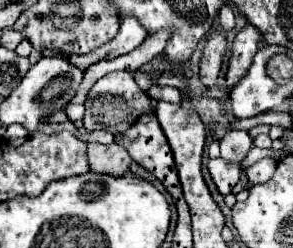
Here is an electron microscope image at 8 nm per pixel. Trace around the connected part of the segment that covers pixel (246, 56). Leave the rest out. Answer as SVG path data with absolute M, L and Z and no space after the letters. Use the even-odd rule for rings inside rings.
M247 24L243 30L237 32L235 42L231 46L229 60L227 60L227 72L225 72L227 90L235 88L247 74L251 60L253 60L255 52L259 50L259 40L261 40L261 32L251 24Z

